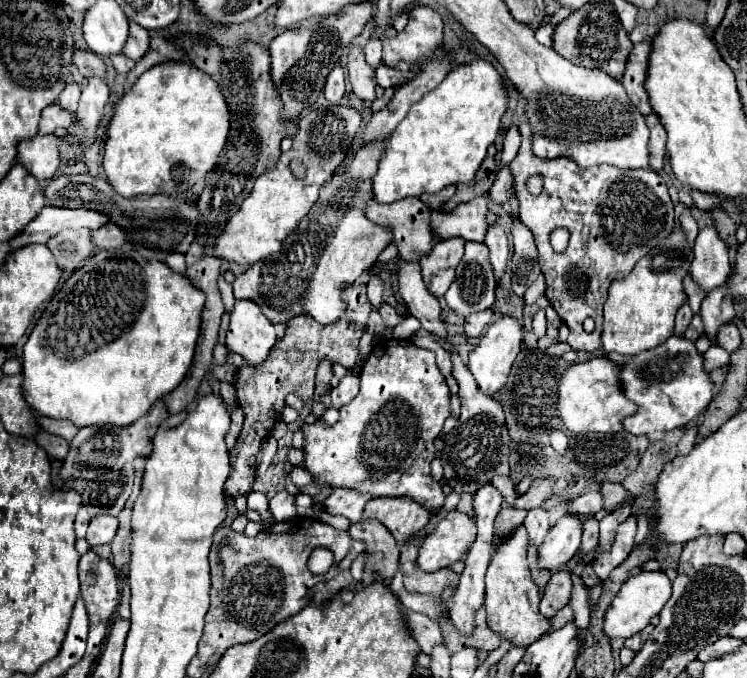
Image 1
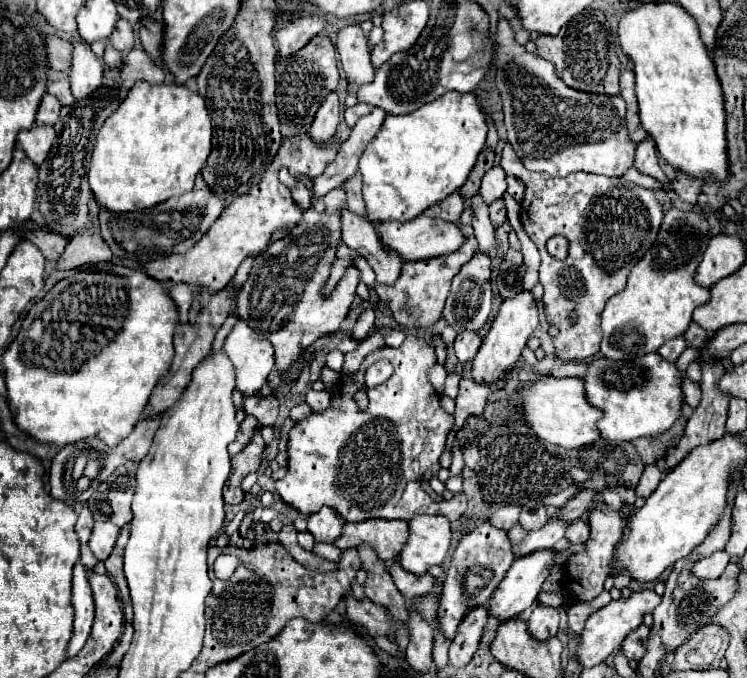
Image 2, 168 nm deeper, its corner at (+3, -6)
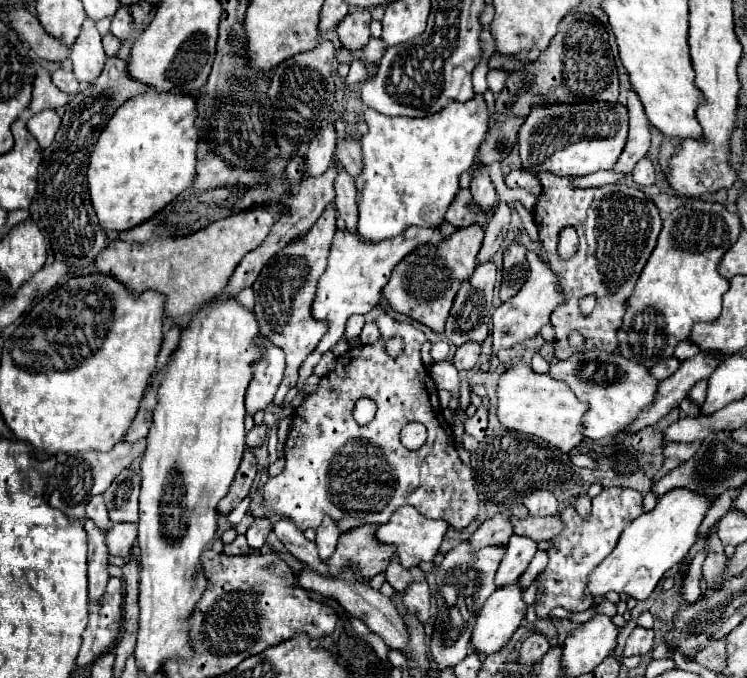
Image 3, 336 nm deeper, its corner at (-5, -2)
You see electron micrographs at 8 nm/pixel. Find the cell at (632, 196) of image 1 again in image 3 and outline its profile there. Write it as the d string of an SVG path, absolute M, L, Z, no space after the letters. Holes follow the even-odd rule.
M546 170L536 174L542 184L542 194L534 206L534 220L544 242L548 264L558 278L560 294L564 302L550 314L550 322L556 330L556 358L566 360L576 350L568 346L568 334L578 330L586 338L590 350L610 350L618 346L616 330L622 324L624 302L630 298L634 284L656 246L656 238L662 228L658 206L638 188L626 184L606 184L598 188L574 188L572 176L556 176ZM564 226L574 226L580 236L580 248L572 260L558 258L556 244L558 232ZM586 294L596 296L596 308L590 316L582 316L578 300Z

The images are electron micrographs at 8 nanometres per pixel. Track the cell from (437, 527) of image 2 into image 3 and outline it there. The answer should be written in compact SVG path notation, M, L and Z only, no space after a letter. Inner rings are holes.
M404 506L402 510L398 510L394 514L394 518L390 518L390 522L386 522L386 526L378 526L376 530L376 538L384 544L394 544L400 556L400 562L404 568L414 568L424 560L434 560L438 554L438 548L446 536L448 530L448 522L444 520L432 520L422 516L416 508L412 506Z

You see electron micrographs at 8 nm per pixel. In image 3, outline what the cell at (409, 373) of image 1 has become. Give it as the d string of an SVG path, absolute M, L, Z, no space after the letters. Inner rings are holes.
M382 314L376 324L380 328L380 338L374 344L350 348L344 356L340 356L334 368L320 380L318 390L294 410L292 430L284 444L286 468L282 474L268 478L264 484L264 504L270 512L290 518L300 530L318 528L324 516L332 516L342 532L364 524L378 526L386 524L402 506L414 506L420 514L442 518L456 530L462 530L478 514L478 490L470 466L462 464L458 458L452 430L446 428L446 422L440 416L440 402L434 382L422 364L420 348L426 342L426 334L410 324L392 320L388 314ZM396 334L402 336L406 346L400 356L392 358L386 352L386 342ZM360 396L368 396L378 404L376 418L366 426L360 426L352 418L354 404ZM408 422L420 422L428 428L428 440L418 450L408 450L400 444L400 430Z

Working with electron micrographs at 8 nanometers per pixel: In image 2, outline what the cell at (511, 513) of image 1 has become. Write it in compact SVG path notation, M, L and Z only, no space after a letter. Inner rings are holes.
M488 522L478 524L472 532L460 538L456 552L452 556L452 562L446 570L446 578L440 594L440 608L438 608L440 630L448 640L454 638L462 622L462 616L466 616L468 610L488 604L488 600L492 598L492 592L496 590L498 582L504 578L512 562L514 562L514 554L512 554L512 546L506 532L490 526Z

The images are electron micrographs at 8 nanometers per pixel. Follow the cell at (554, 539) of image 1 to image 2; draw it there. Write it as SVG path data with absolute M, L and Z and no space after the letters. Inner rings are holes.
M538 550L538 552L532 552L530 556L516 558L514 564L510 566L510 570L506 572L506 576L502 578L502 582L498 584L498 588L494 590L490 602L486 604L488 616L494 618L494 620L498 620L498 622L504 622L504 620L512 620L518 614L522 614L536 600L536 596L538 596L538 592L542 588L542 582L550 574L554 556L556 554L552 550Z

